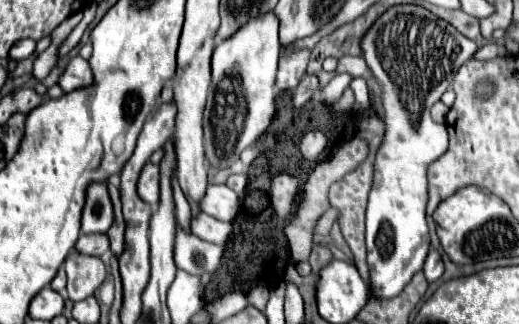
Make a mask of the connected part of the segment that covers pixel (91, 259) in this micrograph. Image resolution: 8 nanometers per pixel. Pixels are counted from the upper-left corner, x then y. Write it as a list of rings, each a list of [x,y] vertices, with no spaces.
[[[76,249],[70,251],[70,255],[66,257],[64,269],[68,275],[68,285],[66,285],[68,299],[74,303],[90,297],[106,277],[104,263],[100,257],[84,255]]]

